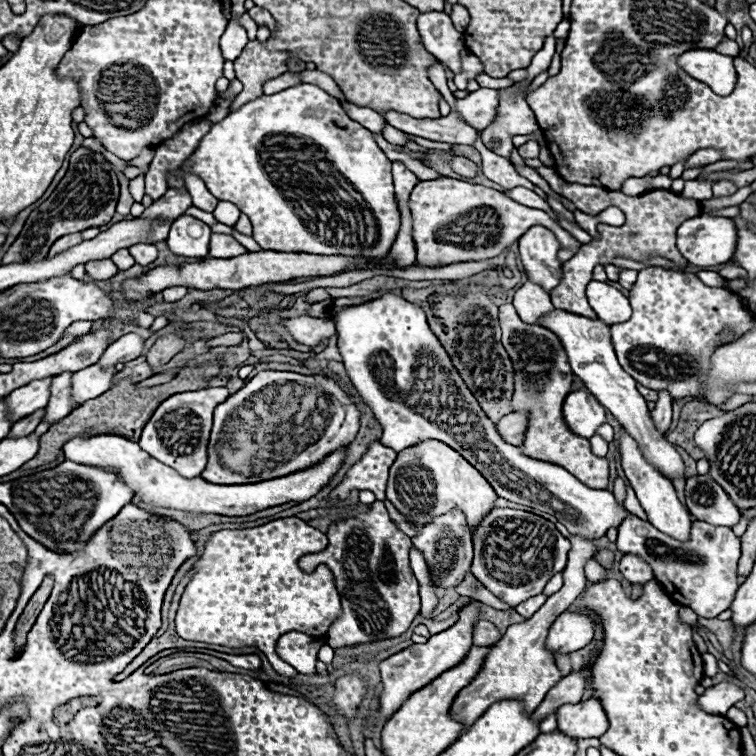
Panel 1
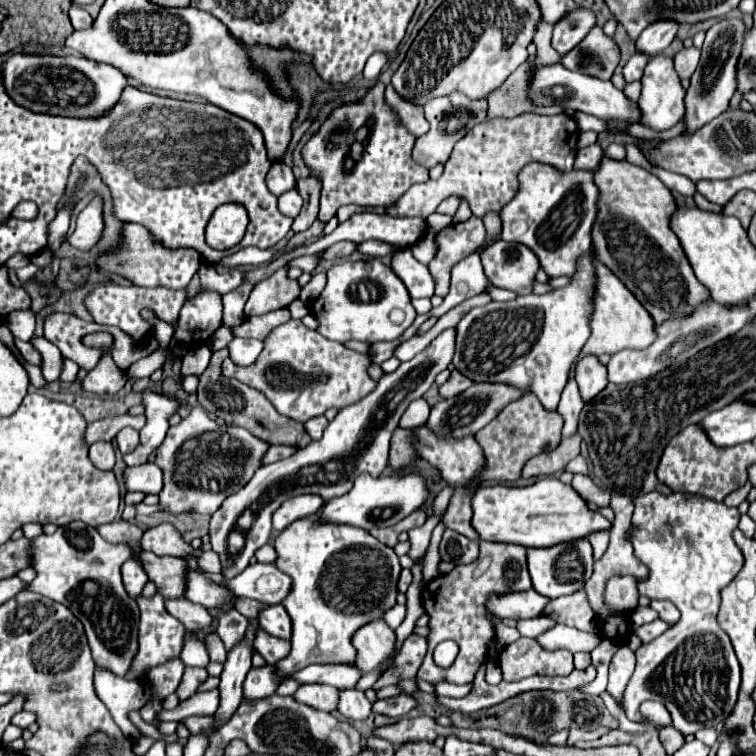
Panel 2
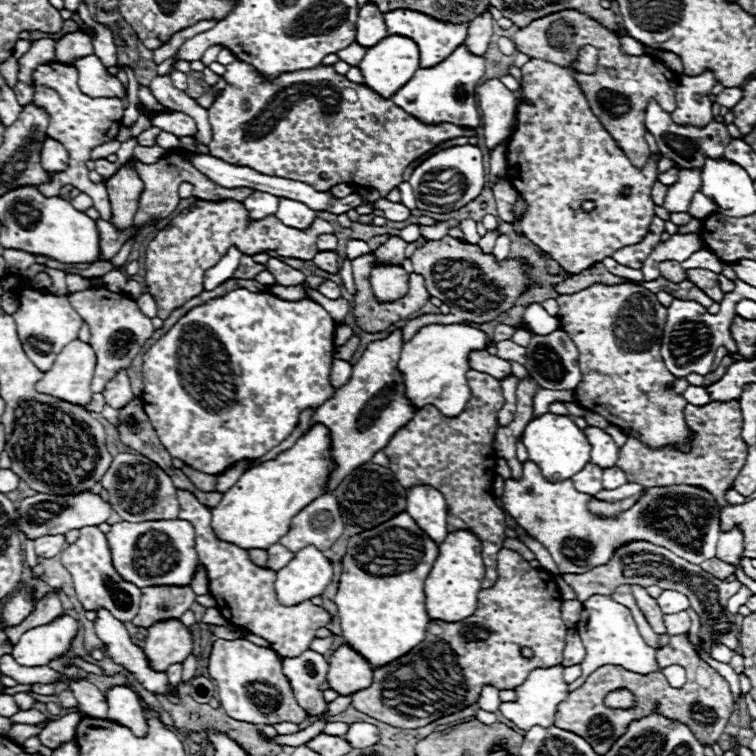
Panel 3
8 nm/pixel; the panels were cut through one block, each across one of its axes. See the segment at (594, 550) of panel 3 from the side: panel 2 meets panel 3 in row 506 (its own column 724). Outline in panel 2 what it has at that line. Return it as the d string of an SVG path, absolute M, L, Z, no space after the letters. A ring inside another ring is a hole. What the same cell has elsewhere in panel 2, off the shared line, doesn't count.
M648 492L636 496L630 542L636 556L650 568L650 578L638 586L640 594L670 600L682 616L676 626L638 648L636 670L624 692L628 720L638 714L642 702L676 696L678 724L690 736L700 728L720 724L734 710L740 688L740 664L716 616L722 588L742 568L742 552L732 540L738 520L738 508L728 508L700 494L664 496Z

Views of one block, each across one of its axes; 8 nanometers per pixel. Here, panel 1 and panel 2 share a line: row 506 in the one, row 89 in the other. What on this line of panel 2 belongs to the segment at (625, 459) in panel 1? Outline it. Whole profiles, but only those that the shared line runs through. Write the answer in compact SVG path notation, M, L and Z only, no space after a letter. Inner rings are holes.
M662 54L650 58L650 62L646 64L646 70L644 70L644 76L642 76L642 96L638 100L640 110L642 110L642 124L648 128L654 128L654 130L668 130L668 128L676 126L686 112L684 96L686 96L686 90L682 88L680 78L674 70L674 60L670 56L662 56Z

